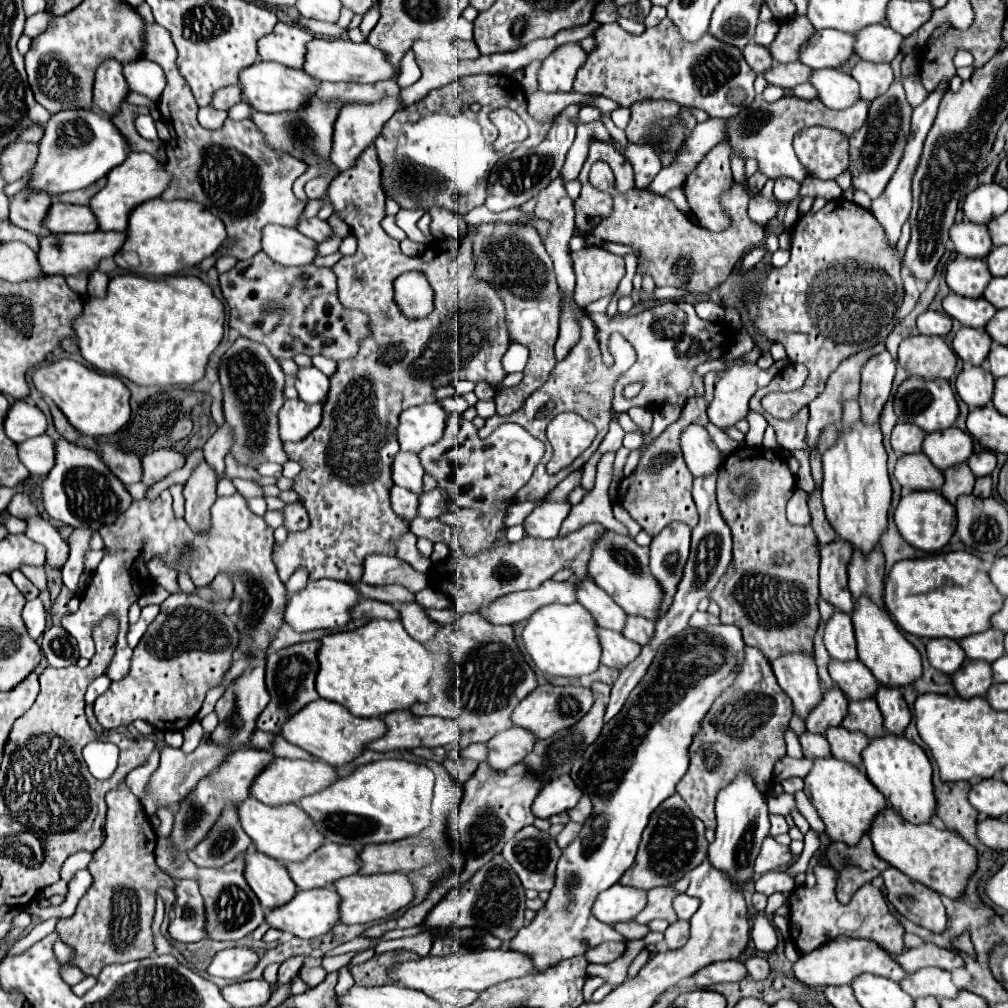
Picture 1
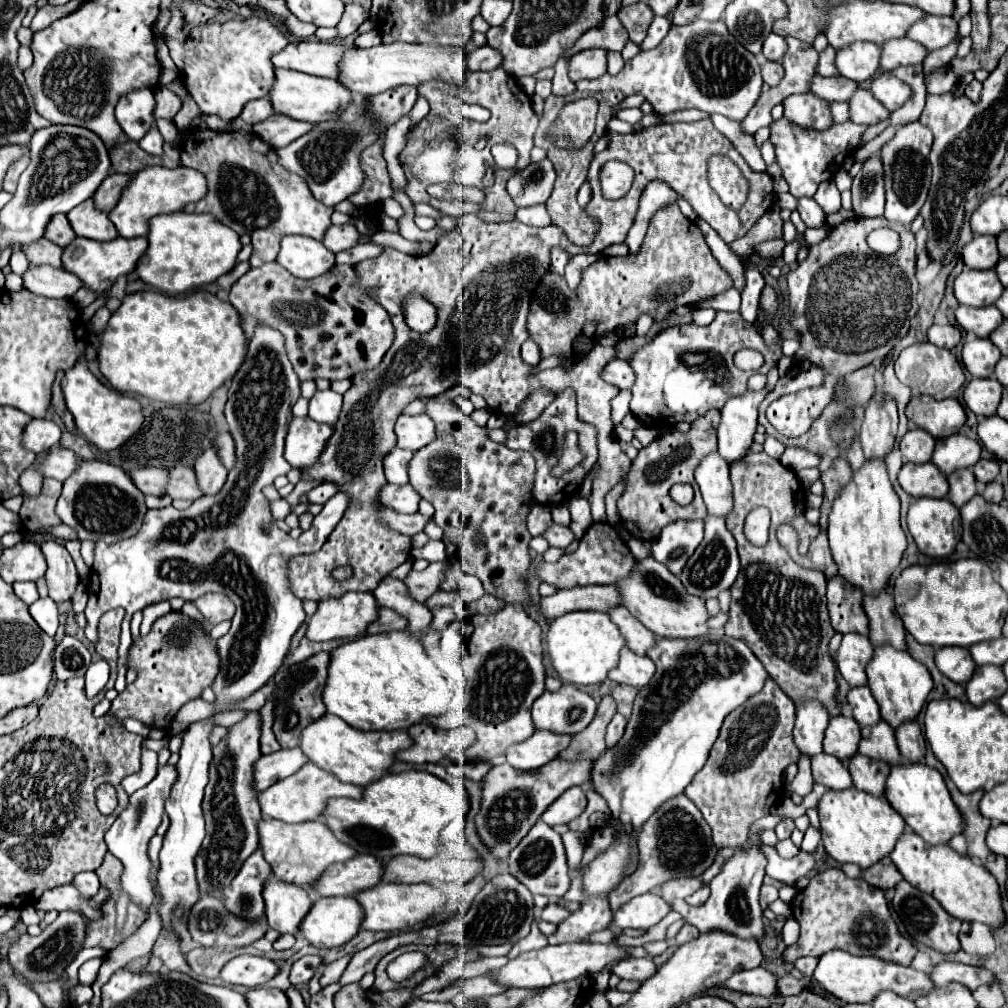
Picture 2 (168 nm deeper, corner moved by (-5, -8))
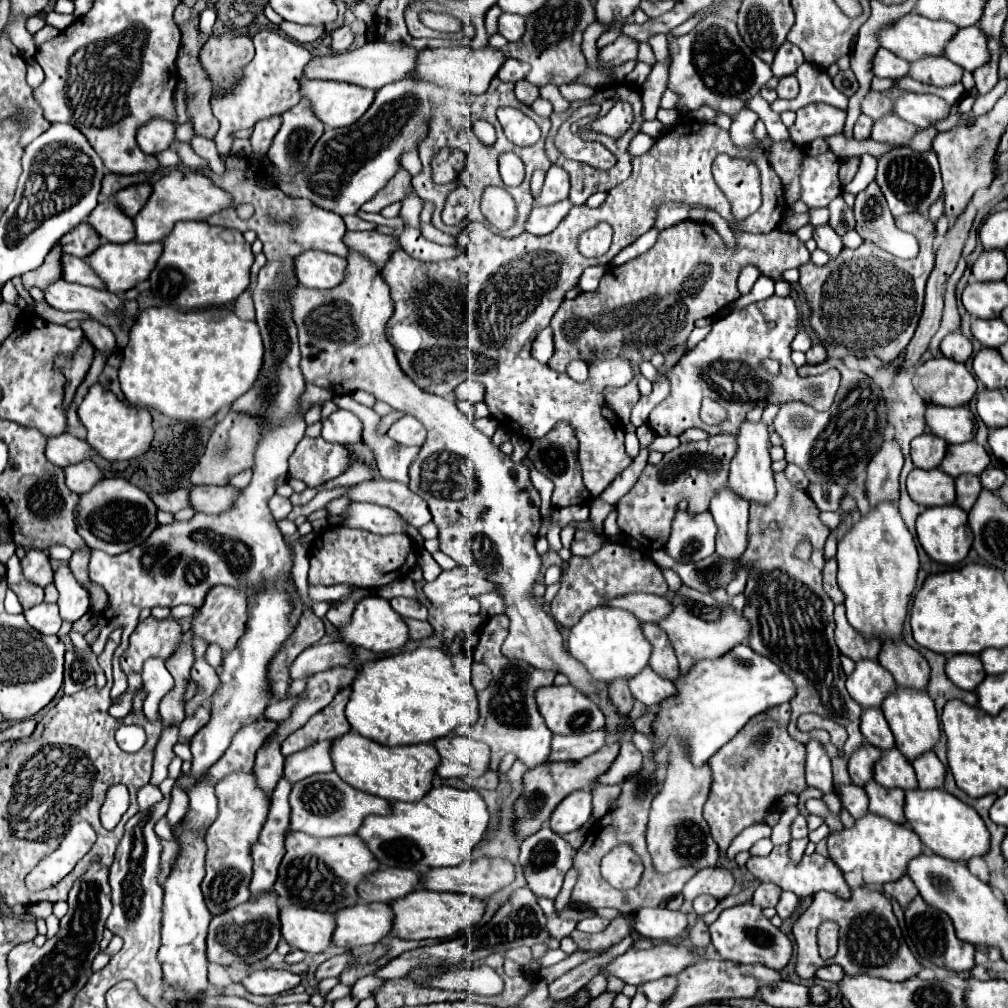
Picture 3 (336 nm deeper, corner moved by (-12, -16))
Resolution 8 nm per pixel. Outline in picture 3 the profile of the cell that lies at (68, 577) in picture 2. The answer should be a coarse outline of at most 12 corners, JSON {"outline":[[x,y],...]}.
{"outline":[[66,564],[54,572],[60,618],[80,620],[88,612],[88,592]]}

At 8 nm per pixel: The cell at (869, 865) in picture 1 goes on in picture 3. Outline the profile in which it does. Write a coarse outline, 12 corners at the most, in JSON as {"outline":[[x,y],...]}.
{"outline":[[908,876],[886,884],[884,892],[902,908],[918,894]]}

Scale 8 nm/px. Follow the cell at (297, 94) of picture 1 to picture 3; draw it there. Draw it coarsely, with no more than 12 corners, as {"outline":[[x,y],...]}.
{"outline":[[336,80],[300,92],[330,128],[354,124],[376,96]]}

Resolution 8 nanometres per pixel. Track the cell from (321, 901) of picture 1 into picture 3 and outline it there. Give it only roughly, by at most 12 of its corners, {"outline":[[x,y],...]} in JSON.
{"outline":[[372,902],[336,914],[332,942],[374,946],[392,932],[390,904]]}

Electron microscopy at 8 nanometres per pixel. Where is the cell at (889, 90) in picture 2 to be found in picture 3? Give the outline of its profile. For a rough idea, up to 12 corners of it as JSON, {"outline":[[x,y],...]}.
{"outline":[[902,92],[894,112],[918,128],[948,118],[934,94]]}

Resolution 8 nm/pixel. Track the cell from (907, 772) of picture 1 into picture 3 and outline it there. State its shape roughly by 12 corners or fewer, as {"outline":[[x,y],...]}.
{"outline":[[908,790],[908,826],[934,854],[990,850],[978,812],[946,790]]}

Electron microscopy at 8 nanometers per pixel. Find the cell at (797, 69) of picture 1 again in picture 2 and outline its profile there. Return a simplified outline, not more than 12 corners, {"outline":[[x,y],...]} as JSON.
{"outline":[[813,76],[811,94],[847,102],[857,82],[841,76]]}

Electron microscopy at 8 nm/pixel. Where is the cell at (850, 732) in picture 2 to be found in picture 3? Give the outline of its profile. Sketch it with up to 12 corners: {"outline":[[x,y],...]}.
{"outline":[[860,746],[848,762],[852,784],[866,786],[882,752]]}

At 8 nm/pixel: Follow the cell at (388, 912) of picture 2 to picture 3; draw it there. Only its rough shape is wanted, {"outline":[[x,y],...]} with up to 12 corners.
{"outline":[[418,888],[392,902],[394,936],[446,940],[486,902]]}

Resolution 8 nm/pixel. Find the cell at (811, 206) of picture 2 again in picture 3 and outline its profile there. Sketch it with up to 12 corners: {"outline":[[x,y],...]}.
{"outline":[[828,224],[816,228],[818,248],[834,260],[844,248]]}

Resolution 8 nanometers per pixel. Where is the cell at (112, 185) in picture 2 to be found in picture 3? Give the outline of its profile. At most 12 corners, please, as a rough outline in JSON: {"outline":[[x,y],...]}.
{"outline":[[148,182],[134,184],[114,198],[128,216],[144,208],[152,194]]}

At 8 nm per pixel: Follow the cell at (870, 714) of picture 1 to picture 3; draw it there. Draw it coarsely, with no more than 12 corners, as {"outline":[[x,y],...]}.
{"outline":[[896,748],[882,752],[874,780],[884,788],[918,788],[912,764]]}

